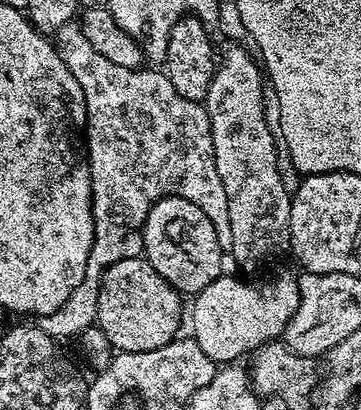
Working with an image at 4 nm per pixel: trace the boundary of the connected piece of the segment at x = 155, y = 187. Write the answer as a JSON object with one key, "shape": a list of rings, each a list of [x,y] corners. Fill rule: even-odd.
{"shape":[[[76,21],[69,22],[66,26],[57,30],[55,45],[59,56],[63,60],[63,64],[67,64],[67,68],[71,68],[75,80],[79,80],[79,88],[83,88],[83,96],[85,97],[85,121],[83,123],[85,138],[83,134],[83,142],[84,145],[85,142],[89,145],[89,154],[87,150],[87,165],[89,168],[89,179],[91,180],[91,192],[93,193],[93,243],[91,244],[91,252],[87,256],[87,268],[85,269],[83,280],[79,284],[79,288],[75,288],[75,292],[71,292],[71,296],[67,296],[63,308],[59,308],[54,314],[44,315],[39,322],[43,332],[47,332],[52,338],[66,340],[65,338],[73,337],[76,339],[86,329],[96,323],[99,288],[101,287],[101,277],[105,274],[105,269],[108,266],[115,265],[119,260],[142,257],[141,230],[145,226],[145,218],[149,214],[149,207],[154,202],[166,196],[191,200],[191,204],[203,208],[203,212],[207,216],[207,220],[211,220],[211,224],[215,228],[215,236],[223,248],[228,248],[231,244],[231,220],[227,216],[227,192],[223,192],[223,180],[219,180],[219,168],[215,168],[215,160],[213,159],[211,124],[209,123],[209,117],[202,103],[183,100],[183,96],[179,96],[179,92],[175,92],[175,87],[171,85],[171,80],[160,69],[149,68],[153,70],[145,70],[146,68],[138,68],[132,70],[131,68],[119,68],[119,64],[111,64],[111,60],[107,60],[107,56],[99,56],[99,52],[95,52],[95,48],[91,48],[91,44],[87,44],[87,36],[83,36],[81,27]]]}

